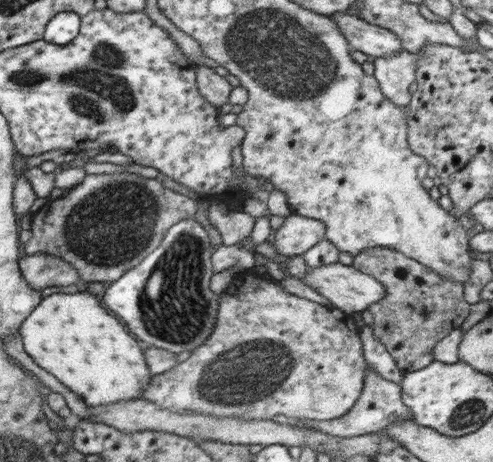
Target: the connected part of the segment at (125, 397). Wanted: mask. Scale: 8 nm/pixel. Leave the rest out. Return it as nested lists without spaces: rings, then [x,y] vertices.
[[[69,289],[45,296],[33,310],[20,329],[26,353],[49,374],[54,376],[69,391],[76,393],[88,407],[101,407],[113,403],[139,400],[140,393],[147,389],[152,375],[148,363],[143,363],[143,353],[137,341],[123,329],[123,325],[107,315],[97,299],[89,293]]]

